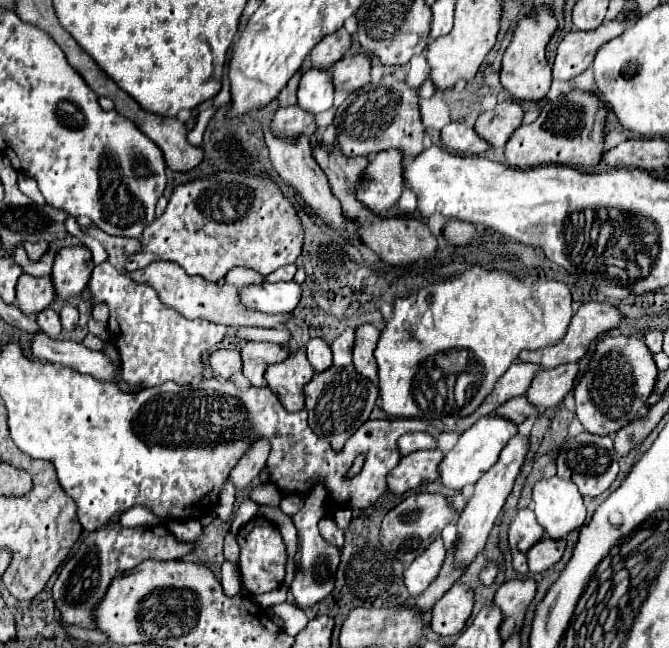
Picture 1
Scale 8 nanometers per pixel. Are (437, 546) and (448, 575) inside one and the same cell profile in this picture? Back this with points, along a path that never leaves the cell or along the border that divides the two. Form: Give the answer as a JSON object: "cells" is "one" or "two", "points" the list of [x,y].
{"cells":"two","points":[[412,600],[423,594],[431,585],[431,582],[437,578],[446,558],[446,551]]}

